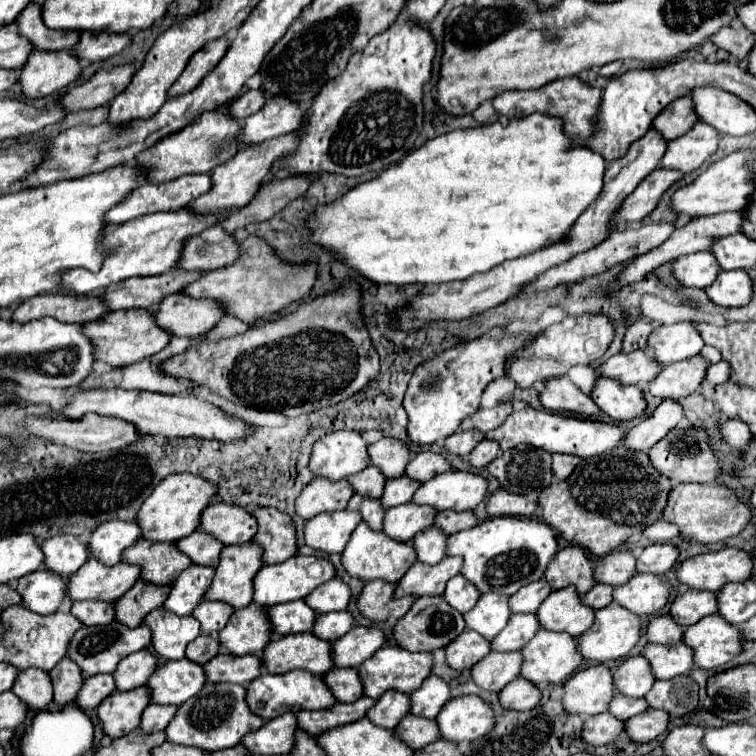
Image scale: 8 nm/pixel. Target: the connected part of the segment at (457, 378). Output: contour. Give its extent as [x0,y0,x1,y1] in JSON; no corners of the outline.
[403,329,529,445]

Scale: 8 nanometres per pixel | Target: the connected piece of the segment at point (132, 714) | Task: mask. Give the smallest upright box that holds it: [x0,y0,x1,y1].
[97,687,149,739]

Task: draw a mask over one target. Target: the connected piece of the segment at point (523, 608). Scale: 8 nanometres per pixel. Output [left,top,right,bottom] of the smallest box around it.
[509,579,551,613]

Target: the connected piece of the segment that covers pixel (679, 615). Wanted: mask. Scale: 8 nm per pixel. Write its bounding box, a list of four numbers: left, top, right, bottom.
[669,589,717,627]

